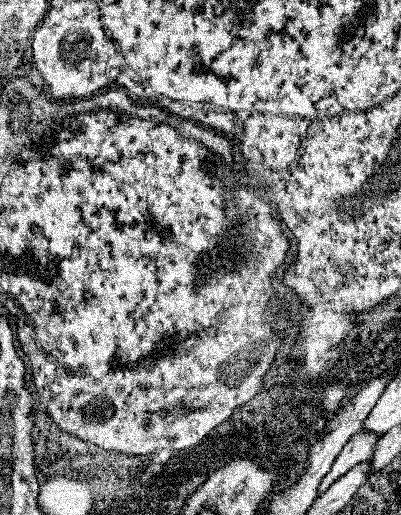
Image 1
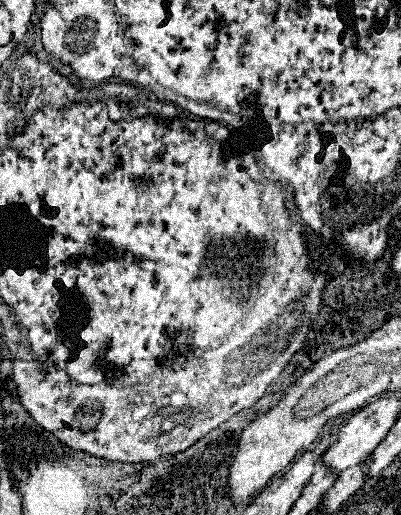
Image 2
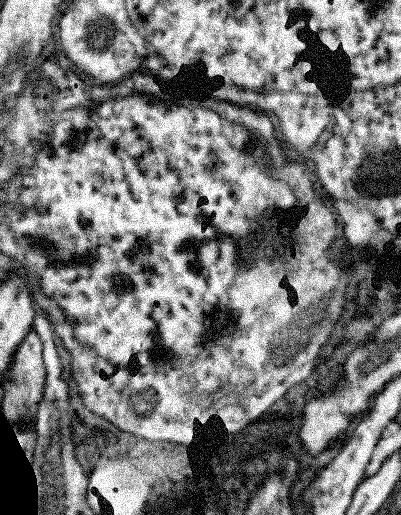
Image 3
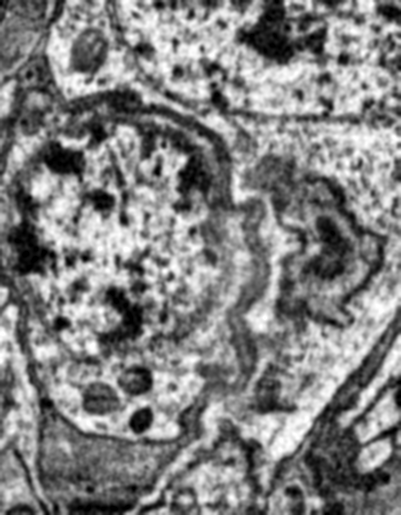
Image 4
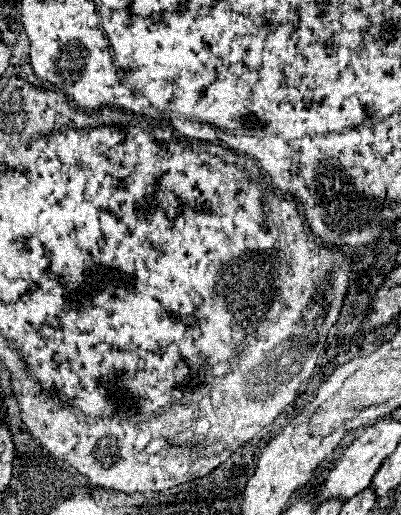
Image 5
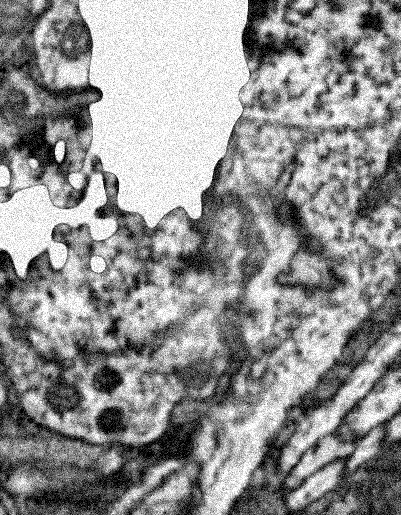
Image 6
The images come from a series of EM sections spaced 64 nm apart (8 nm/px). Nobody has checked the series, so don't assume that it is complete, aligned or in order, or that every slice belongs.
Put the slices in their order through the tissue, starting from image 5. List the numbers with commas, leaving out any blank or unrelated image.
5, 2, 3, 1, 6, 4

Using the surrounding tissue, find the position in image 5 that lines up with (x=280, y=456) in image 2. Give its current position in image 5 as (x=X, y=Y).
(x=301, y=472)

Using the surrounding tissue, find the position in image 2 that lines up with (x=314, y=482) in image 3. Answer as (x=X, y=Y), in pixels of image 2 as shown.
(x=251, y=508)

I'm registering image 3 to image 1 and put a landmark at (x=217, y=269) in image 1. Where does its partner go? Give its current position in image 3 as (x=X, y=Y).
(x=256, y=249)

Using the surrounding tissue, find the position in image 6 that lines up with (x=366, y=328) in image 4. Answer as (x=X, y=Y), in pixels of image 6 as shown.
(x=339, y=337)

